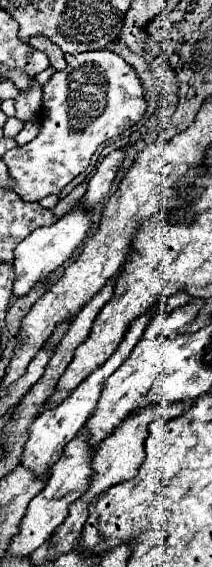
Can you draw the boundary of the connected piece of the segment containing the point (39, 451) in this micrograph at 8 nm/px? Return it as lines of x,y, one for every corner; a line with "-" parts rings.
178,291
178,293
174,293
172,297
166,297
160,305
152,307
152,309
148,311
148,315
142,313
140,317
136,317
136,319
130,323
130,327
128,327
126,335
122,337
120,345
116,347
116,351
114,351
98,369
94,369
60,405
42,411
40,417
36,417
36,421
30,425
30,437
28,437
26,445
24,445
24,455
22,455
22,463
24,463
28,469
32,469
36,475
42,475
42,477
50,471
50,465
58,461
58,457
60,457
64,445
84,427
84,423
86,423
88,417
92,415
92,411
94,411
94,407
96,407
96,403
98,403
98,399
100,399
100,395
102,395
102,387
104,387
106,377
108,377
112,371
116,371
116,369
128,359
130,349
138,343
138,339
142,337
142,333
144,333
144,329
148,327
150,319
154,319
158,313
160,313
160,315
168,315
168,313
172,313
174,309
186,305
188,301
190,301
190,295
188,295
186,291

